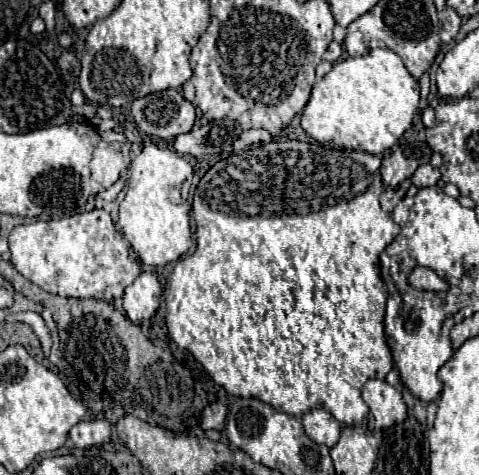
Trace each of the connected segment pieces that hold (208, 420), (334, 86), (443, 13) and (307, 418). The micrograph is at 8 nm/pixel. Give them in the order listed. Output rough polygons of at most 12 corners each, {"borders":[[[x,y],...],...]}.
{"borders":[[[214,402],[204,410],[200,426],[222,430],[226,406]],[[376,48],[314,84],[300,124],[322,144],[382,154],[420,86]],[[450,6],[438,12],[440,40],[452,42],[462,26],[462,18]],[[322,408],[304,414],[306,434],[332,448],[338,442],[340,424]]]}

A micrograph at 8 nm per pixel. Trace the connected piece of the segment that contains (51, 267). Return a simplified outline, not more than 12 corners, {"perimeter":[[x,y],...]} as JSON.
{"perimeter":[[106,210],[16,226],[14,268],[112,302],[142,272]]}

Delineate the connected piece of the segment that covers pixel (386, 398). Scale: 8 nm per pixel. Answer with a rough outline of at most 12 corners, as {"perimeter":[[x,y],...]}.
{"perimeter":[[368,380],[362,398],[370,408],[368,428],[406,420],[402,394],[386,380]]}

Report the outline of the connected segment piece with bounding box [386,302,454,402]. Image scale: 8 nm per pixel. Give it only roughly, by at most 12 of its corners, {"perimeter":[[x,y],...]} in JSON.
{"perimeter":[[400,302],[386,330],[402,384],[432,402],[442,392],[438,370],[452,342],[414,332],[422,320]]}

